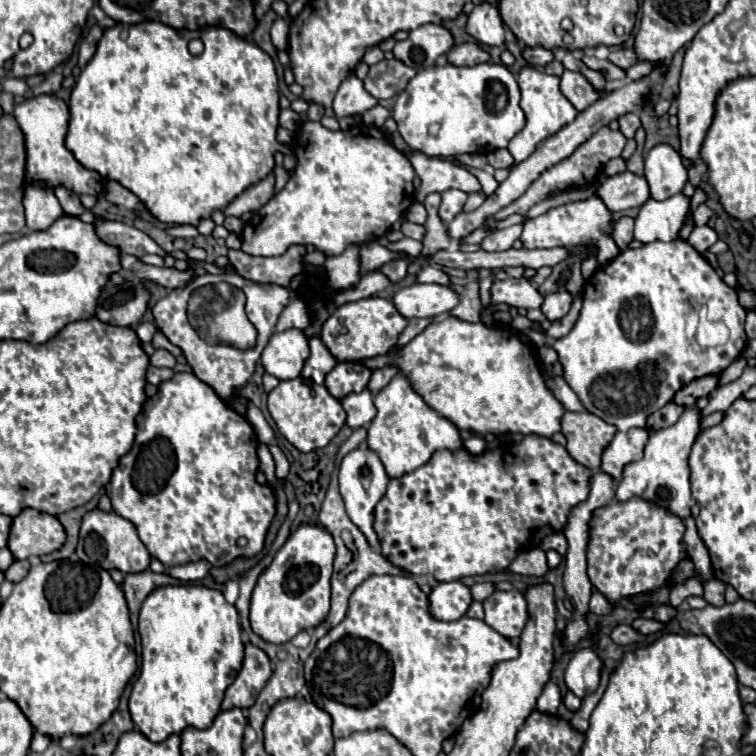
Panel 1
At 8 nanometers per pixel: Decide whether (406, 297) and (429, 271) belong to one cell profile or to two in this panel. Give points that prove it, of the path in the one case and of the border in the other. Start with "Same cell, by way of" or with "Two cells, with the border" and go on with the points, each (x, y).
Two cells, with the border (417, 281), (422, 283), (435, 283), (450, 286)

